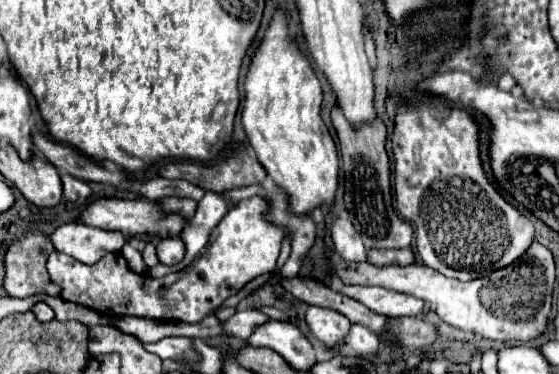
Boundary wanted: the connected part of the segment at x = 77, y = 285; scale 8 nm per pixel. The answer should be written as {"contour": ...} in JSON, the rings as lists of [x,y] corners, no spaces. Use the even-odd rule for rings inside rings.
{"contour":[[[252,196],[232,206],[210,234],[208,246],[200,252],[192,266],[164,278],[134,274],[122,254],[106,254],[102,260],[88,266],[54,250],[48,256],[46,268],[52,282],[62,288],[62,300],[88,306],[104,316],[142,316],[196,324],[216,310],[226,298],[242,290],[250,280],[276,268],[280,242],[286,236],[286,230],[264,218],[268,208],[270,204],[262,196]]]}

